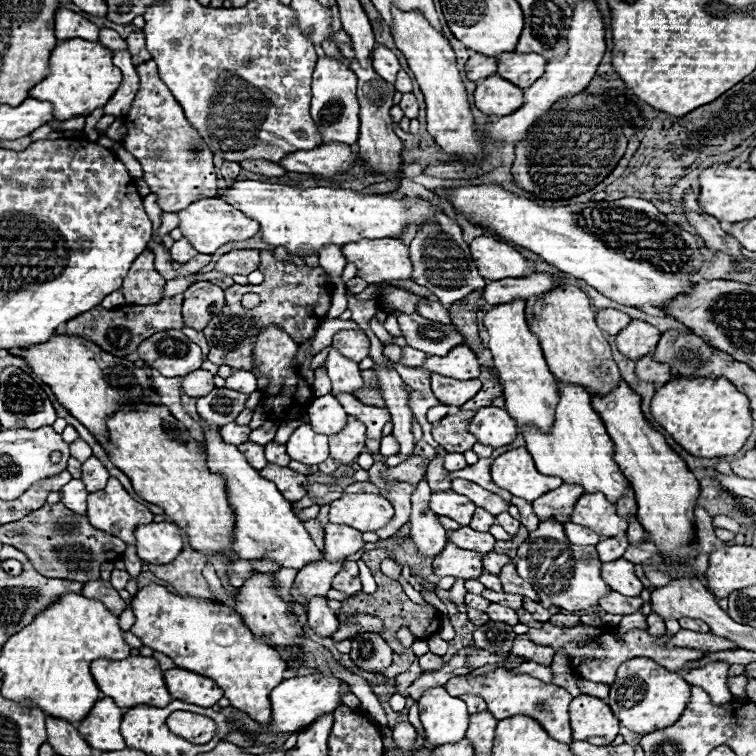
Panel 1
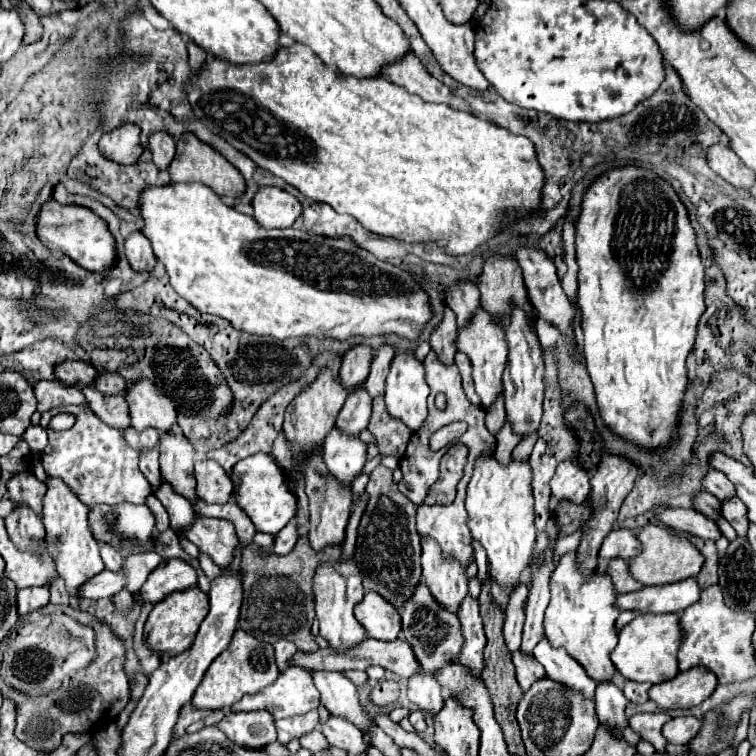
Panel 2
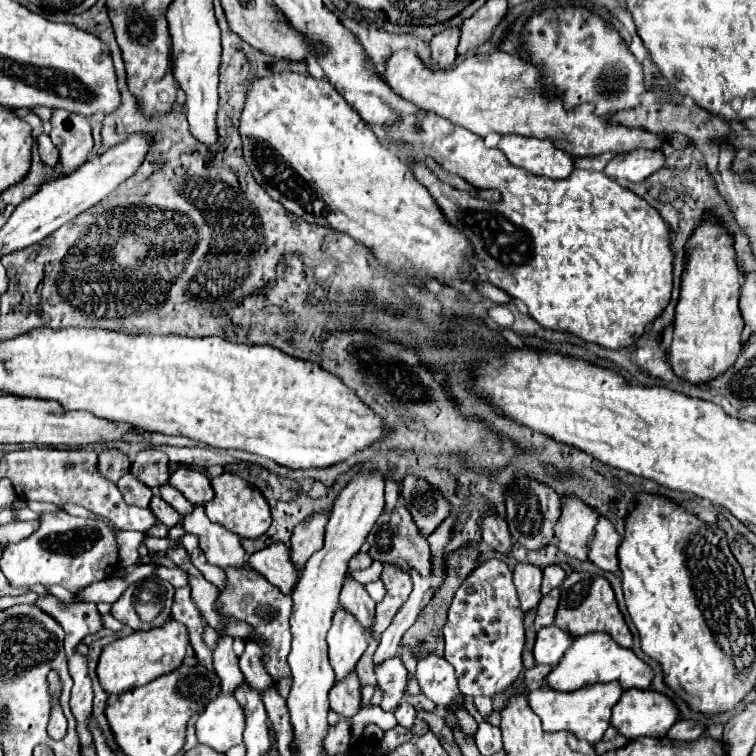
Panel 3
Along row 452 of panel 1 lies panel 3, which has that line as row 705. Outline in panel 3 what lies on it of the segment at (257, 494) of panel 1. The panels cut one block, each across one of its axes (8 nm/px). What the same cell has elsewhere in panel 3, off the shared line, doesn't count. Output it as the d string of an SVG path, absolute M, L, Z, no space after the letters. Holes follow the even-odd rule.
M220 694L214 702L206 706L196 722L198 742L226 752L228 748L242 744L242 732L246 726L244 710L232 694Z

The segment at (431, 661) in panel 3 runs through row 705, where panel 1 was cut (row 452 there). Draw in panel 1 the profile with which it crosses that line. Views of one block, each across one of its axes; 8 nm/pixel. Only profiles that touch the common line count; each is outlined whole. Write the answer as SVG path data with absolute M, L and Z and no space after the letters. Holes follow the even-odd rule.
M438 450L436 456L442 456L444 458L444 468L448 472L454 472L454 470L462 470L466 468L466 460L464 460L464 454L456 454L456 452L444 452L444 450Z

